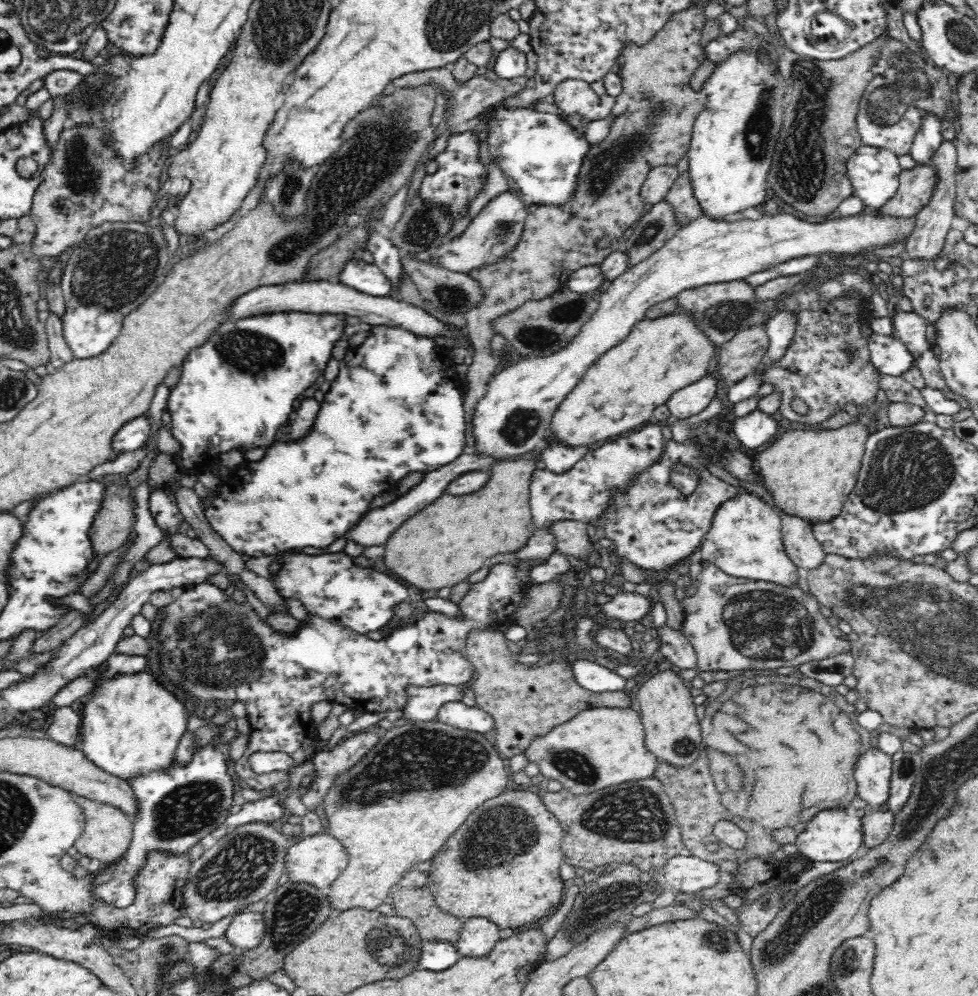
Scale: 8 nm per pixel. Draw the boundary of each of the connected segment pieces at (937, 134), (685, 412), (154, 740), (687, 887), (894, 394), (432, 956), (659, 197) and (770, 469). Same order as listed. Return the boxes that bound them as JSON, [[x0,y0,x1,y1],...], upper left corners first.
[[908,112,943,164],[665,375,718,419],[80,673,188,781],[664,855,723,892],[878,373,936,418],[419,940,462,972],[640,165,679,203],[756,419,870,524]]

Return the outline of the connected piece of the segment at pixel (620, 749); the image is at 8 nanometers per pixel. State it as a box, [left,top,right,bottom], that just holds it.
[522,707,658,795]

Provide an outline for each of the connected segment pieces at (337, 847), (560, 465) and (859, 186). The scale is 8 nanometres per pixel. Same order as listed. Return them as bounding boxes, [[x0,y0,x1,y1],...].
[[285,831,348,890],[542,441,588,474],[846,144,902,209]]

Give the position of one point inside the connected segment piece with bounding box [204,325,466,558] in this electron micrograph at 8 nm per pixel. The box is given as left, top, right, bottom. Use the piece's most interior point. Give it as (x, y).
(396, 407)

